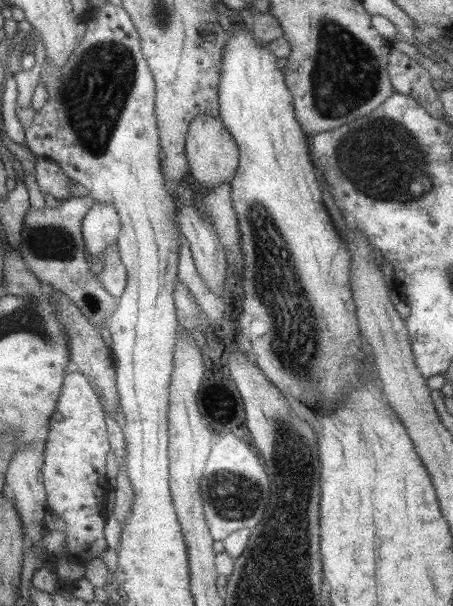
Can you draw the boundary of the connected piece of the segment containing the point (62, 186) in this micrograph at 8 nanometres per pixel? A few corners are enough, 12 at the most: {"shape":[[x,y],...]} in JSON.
{"shape":[[36,156],[39,192],[59,201],[72,180],[53,159]]}

